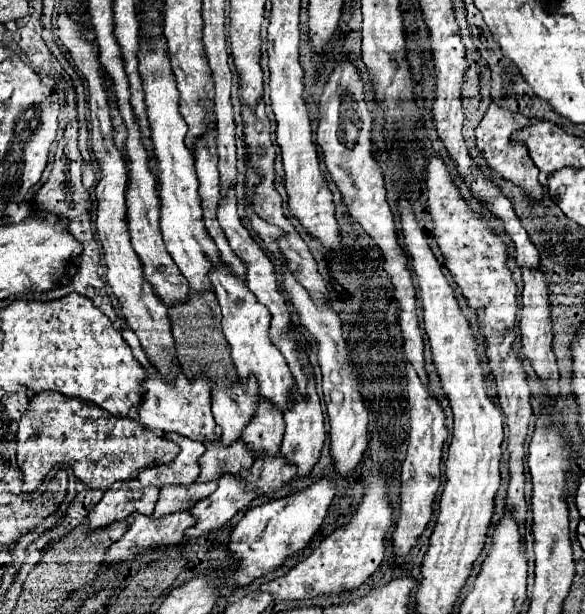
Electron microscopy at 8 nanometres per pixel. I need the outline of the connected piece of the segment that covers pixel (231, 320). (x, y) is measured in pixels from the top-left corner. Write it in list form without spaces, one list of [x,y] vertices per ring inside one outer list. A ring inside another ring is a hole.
[[[221,262],[221,268],[213,268],[213,272],[209,272],[209,280],[223,310],[223,334],[231,346],[231,358],[239,378],[245,380],[249,374],[253,374],[259,382],[261,396],[277,404],[279,410],[285,410],[285,404],[289,404],[289,392],[293,388],[293,376],[279,348],[269,338],[269,310],[261,306],[261,302],[249,292],[247,284],[235,272],[231,272],[229,264]]]

